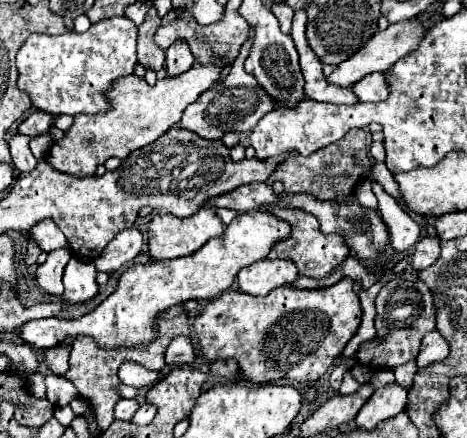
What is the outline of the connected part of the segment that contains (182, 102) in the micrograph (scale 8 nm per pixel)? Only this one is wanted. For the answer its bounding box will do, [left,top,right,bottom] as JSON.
[46,63,222,177]

